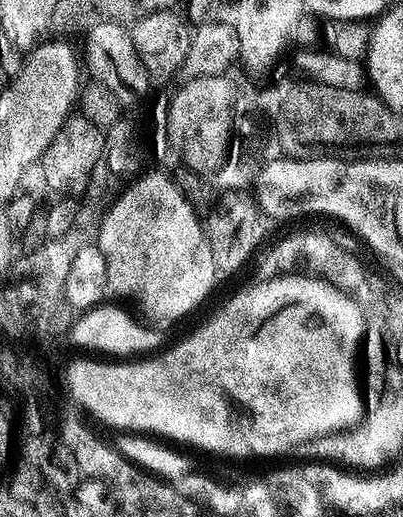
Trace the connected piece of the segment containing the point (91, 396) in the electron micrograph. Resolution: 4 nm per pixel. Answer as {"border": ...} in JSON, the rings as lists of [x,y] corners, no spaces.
{"border":[[[290,273],[276,279],[254,282],[254,287],[238,293],[234,299],[225,303],[225,308],[218,315],[213,315],[198,331],[193,331],[182,343],[174,345],[170,351],[142,358],[138,367],[97,367],[93,359],[72,360],[69,368],[75,371],[72,382],[79,388],[81,395],[91,401],[99,413],[107,419],[113,419],[126,432],[148,433],[153,437],[164,437],[174,444],[190,443],[201,451],[210,451],[213,455],[226,455],[229,459],[249,459],[258,455],[261,459],[269,459],[272,455],[285,455],[296,452],[297,446],[309,441],[309,435],[321,435],[321,431],[329,431],[329,427],[345,427],[345,423],[353,423],[357,419],[357,411],[361,411],[361,403],[357,403],[357,391],[353,391],[353,376],[358,368],[353,365],[353,358],[358,358],[362,346],[365,329],[363,314],[353,298],[335,289],[321,278],[308,277],[303,273]]]}

